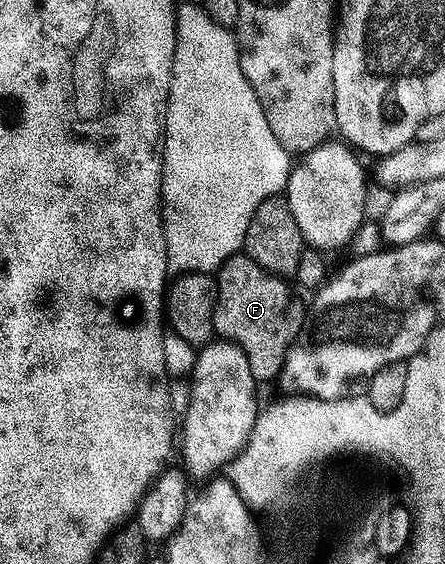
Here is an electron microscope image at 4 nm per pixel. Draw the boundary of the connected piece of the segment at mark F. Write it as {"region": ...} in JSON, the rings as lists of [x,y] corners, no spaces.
{"region":[[[240,252],[225,259],[217,271],[217,300],[213,312],[215,334],[237,344],[249,362],[256,383],[278,379],[287,359],[287,349],[295,342],[303,327],[305,306],[295,299],[288,283],[277,274],[270,274],[261,264]]]}

